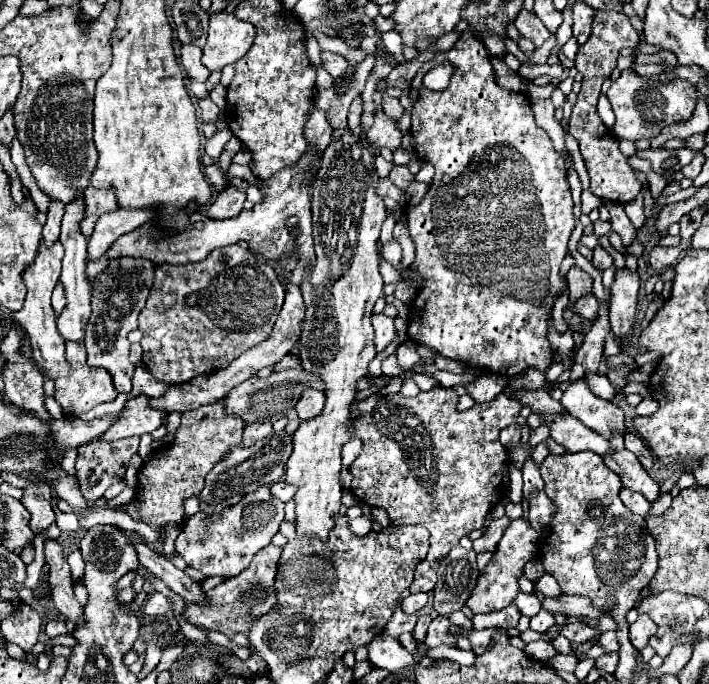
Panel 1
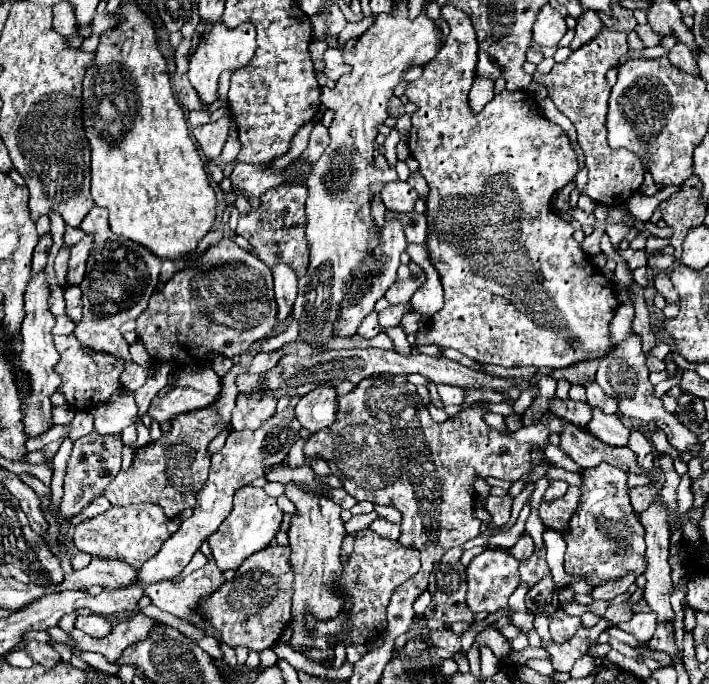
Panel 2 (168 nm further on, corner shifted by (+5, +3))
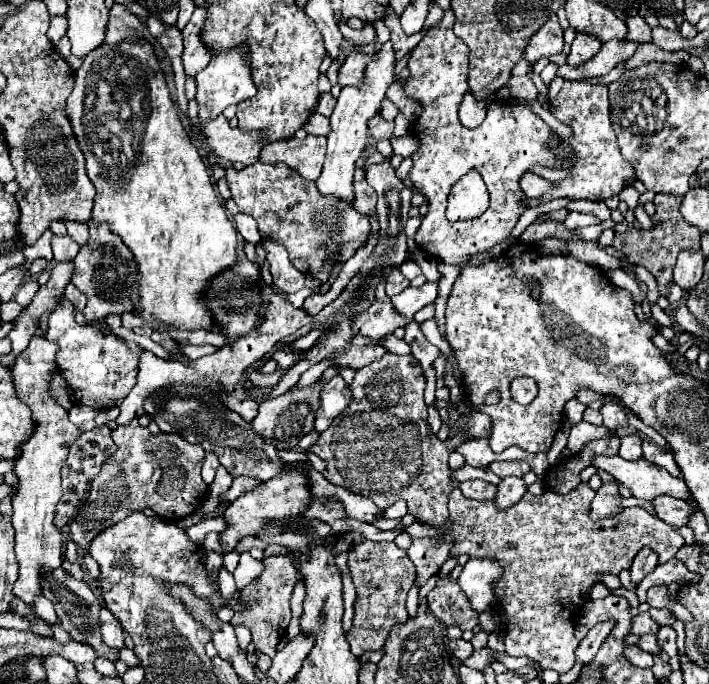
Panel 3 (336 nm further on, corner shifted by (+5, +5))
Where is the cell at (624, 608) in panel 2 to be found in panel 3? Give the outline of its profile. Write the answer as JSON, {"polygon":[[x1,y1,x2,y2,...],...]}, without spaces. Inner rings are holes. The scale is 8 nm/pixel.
{"polygon":[[604,620,598,622,580,642,580,646,576,648,576,660,580,660,582,664,590,664,600,648,600,644,606,640,606,636,612,632,612,620]]}

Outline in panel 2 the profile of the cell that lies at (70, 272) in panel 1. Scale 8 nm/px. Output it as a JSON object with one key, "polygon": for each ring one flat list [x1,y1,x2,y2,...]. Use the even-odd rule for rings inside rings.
{"polygon":[[70,286,68,290,64,290,64,298,66,298,66,314,78,322,82,318,82,292,80,286]]}

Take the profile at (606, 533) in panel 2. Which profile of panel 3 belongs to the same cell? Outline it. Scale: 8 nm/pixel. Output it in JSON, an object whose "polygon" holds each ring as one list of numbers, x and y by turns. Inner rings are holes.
{"polygon":[[602,482,602,486,596,490,596,496,590,504,590,520,602,520,618,516,624,508,620,506,622,494,618,492,618,482]]}

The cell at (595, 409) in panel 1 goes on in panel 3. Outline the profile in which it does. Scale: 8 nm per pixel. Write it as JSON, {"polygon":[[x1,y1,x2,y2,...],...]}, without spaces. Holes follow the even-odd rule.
{"polygon":[[630,434,630,436,624,436,620,438,620,456,624,456,626,460,636,460,636,458,642,458,642,438]]}

